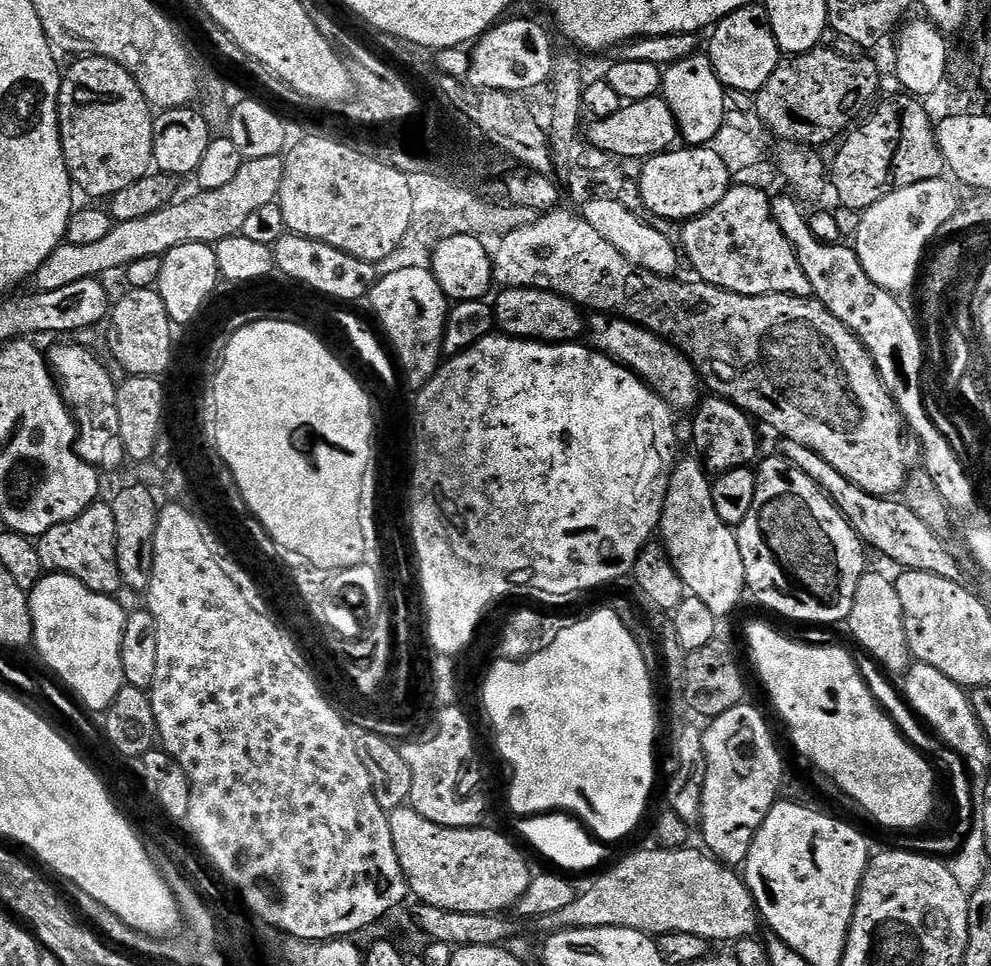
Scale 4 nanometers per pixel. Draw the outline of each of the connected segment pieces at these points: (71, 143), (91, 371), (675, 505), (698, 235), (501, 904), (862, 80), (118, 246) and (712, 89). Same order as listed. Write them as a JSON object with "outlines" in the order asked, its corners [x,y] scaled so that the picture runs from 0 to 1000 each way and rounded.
{"outlines":[[[[86,58],[76,64],[78,66],[67,70],[61,84],[61,146],[65,167],[73,189],[80,198],[82,195],[89,203],[112,205],[154,177],[155,116],[139,85],[135,85],[135,81],[114,62]]],[[[61,354],[52,361],[47,361],[46,372],[49,381],[54,386],[57,401],[61,403],[61,411],[68,418],[73,434],[77,437],[77,470],[93,484],[98,487],[111,487],[107,484],[121,484],[127,480],[123,453],[119,445],[119,420],[117,419],[118,394],[113,394],[109,381],[96,369],[92,359],[85,359],[75,355]]],[[[705,475],[681,477],[678,494],[674,497],[674,510],[670,517],[670,531],[666,533],[665,554],[668,556],[670,568],[678,580],[684,598],[688,598],[691,610],[708,623],[725,640],[735,638],[747,625],[747,620],[753,617],[751,604],[751,583],[749,569],[745,569],[745,557],[740,543],[729,540],[725,536],[725,528],[720,528],[718,514],[718,497]]],[[[745,192],[739,194],[720,213],[720,217],[712,217],[712,222],[701,224],[689,233],[690,241],[684,245],[688,254],[689,264],[694,264],[698,277],[705,289],[712,294],[719,294],[741,304],[750,306],[768,306],[769,304],[797,304],[798,306],[819,306],[817,290],[813,281],[806,273],[803,256],[794,248],[793,242],[785,234],[779,224],[776,200],[769,196]]],[[[415,834],[399,836],[392,842],[392,850],[402,892],[412,910],[415,927],[421,928],[423,935],[455,944],[509,946],[520,941],[527,925],[531,925],[538,900],[533,900],[528,884],[507,862],[493,855],[442,855],[426,847]]],[[[840,48],[831,49],[788,61],[781,77],[762,96],[763,116],[784,146],[814,151],[836,149],[843,141],[851,142],[873,119],[872,111],[886,99],[890,76],[882,63],[851,59]]],[[[286,160],[247,166],[244,176],[240,176],[239,182],[229,193],[220,193],[220,197],[202,197],[199,203],[191,207],[179,206],[147,225],[114,231],[111,242],[99,251],[60,253],[48,270],[30,287],[31,297],[38,302],[59,300],[74,292],[103,288],[107,282],[117,282],[120,277],[121,281],[128,280],[143,267],[164,267],[169,261],[176,259],[176,255],[217,255],[224,247],[240,244],[253,220],[259,219],[264,213],[280,210],[286,174]]],[[[703,56],[688,60],[688,64],[680,64],[671,69],[669,77],[668,98],[686,133],[686,145],[694,151],[717,150],[726,137],[733,131],[731,115],[734,114],[735,108],[731,105],[731,87],[725,81],[714,57]]]]}

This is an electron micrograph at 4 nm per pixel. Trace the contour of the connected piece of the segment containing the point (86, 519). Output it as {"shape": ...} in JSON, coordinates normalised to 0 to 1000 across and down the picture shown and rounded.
{"shape":[[[112,521],[91,523],[83,528],[83,532],[46,549],[35,564],[45,593],[74,596],[91,611],[102,613],[105,617],[122,612],[121,587],[117,577],[117,541]]]}

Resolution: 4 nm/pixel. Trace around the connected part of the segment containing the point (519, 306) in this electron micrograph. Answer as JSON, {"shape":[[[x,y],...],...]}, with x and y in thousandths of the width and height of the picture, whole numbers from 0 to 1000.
{"shape":[[[509,298],[506,306],[498,311],[498,331],[506,345],[522,349],[527,352],[544,352],[555,356],[571,356],[581,354],[590,347],[591,331],[588,331],[586,320],[562,302],[555,302],[548,298]]]}

